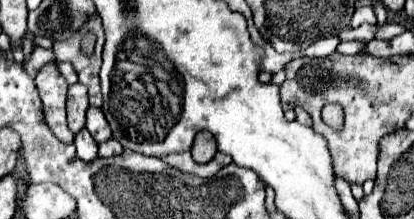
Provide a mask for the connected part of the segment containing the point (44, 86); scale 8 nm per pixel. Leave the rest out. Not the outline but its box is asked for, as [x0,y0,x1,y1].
[35,61,73,143]

